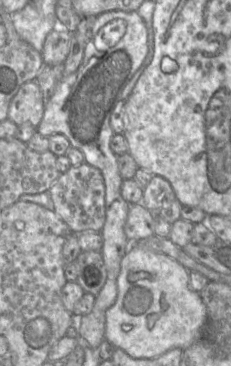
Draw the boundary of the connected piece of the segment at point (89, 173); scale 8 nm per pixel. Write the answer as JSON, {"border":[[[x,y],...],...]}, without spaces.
{"border":[[[85,162],[79,166],[71,166],[68,171],[59,175],[48,191],[54,204],[54,212],[73,233],[101,232],[106,219],[105,182],[99,169]]]}

